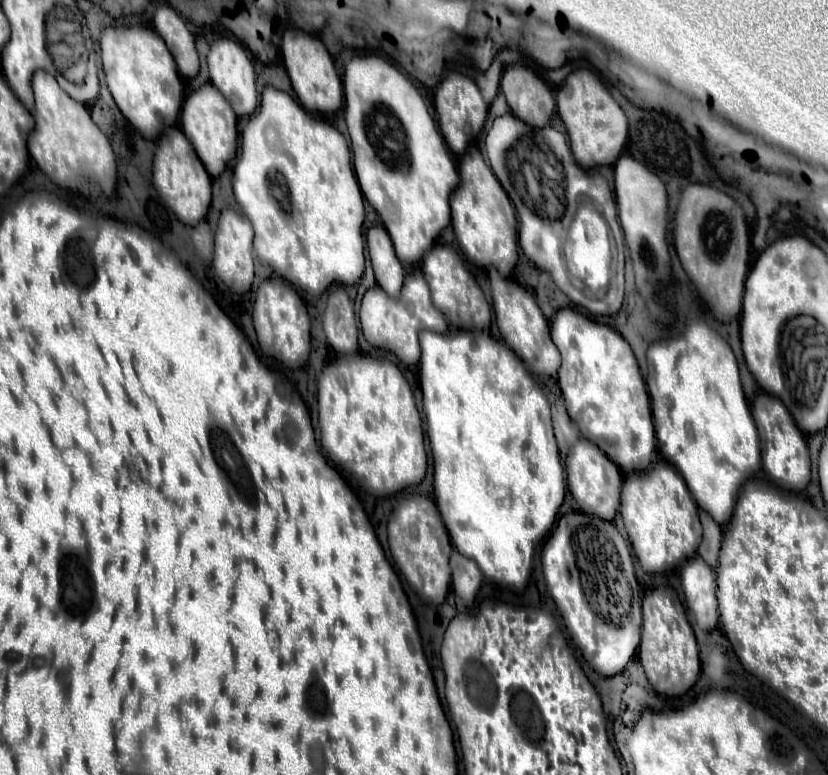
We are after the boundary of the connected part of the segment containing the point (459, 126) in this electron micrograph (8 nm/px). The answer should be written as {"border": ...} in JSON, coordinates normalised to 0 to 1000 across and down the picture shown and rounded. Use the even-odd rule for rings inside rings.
{"border":[[[542,94],[528,112],[525,141],[530,151],[530,164],[540,187],[550,200],[557,200],[566,187],[566,182],[574,179],[576,172],[583,166],[583,159],[588,151],[588,133],[583,130],[581,115],[571,102],[562,99],[559,94]]]}

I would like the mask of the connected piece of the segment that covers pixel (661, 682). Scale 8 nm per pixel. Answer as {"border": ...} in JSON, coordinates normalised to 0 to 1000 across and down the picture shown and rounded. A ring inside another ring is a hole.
{"border":[[[808,755],[781,763],[777,773],[777,825],[772,837],[772,853],[779,861],[784,881],[798,897],[822,897],[837,886],[844,874],[847,853],[837,812],[830,801],[827,783],[822,781],[815,760]]]}

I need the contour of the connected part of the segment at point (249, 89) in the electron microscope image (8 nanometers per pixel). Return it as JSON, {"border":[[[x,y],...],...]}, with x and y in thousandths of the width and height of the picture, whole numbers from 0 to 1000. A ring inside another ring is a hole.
{"border":[[[262,48],[255,53],[255,66],[250,71],[255,107],[272,123],[272,128],[281,135],[286,148],[303,148],[310,141],[310,112],[308,112],[308,89],[296,63],[274,48]]]}

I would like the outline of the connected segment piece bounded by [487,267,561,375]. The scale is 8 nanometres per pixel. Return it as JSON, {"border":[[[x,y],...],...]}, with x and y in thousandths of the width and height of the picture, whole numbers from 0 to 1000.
{"border":[[[591,345],[591,363],[593,363],[593,383],[595,383],[595,401],[600,412],[600,422],[605,427],[607,440],[632,463],[636,474],[641,474],[651,484],[673,484],[678,471],[675,450],[668,445],[663,435],[663,414],[656,409],[646,383],[622,360],[607,357],[598,345]]]}

